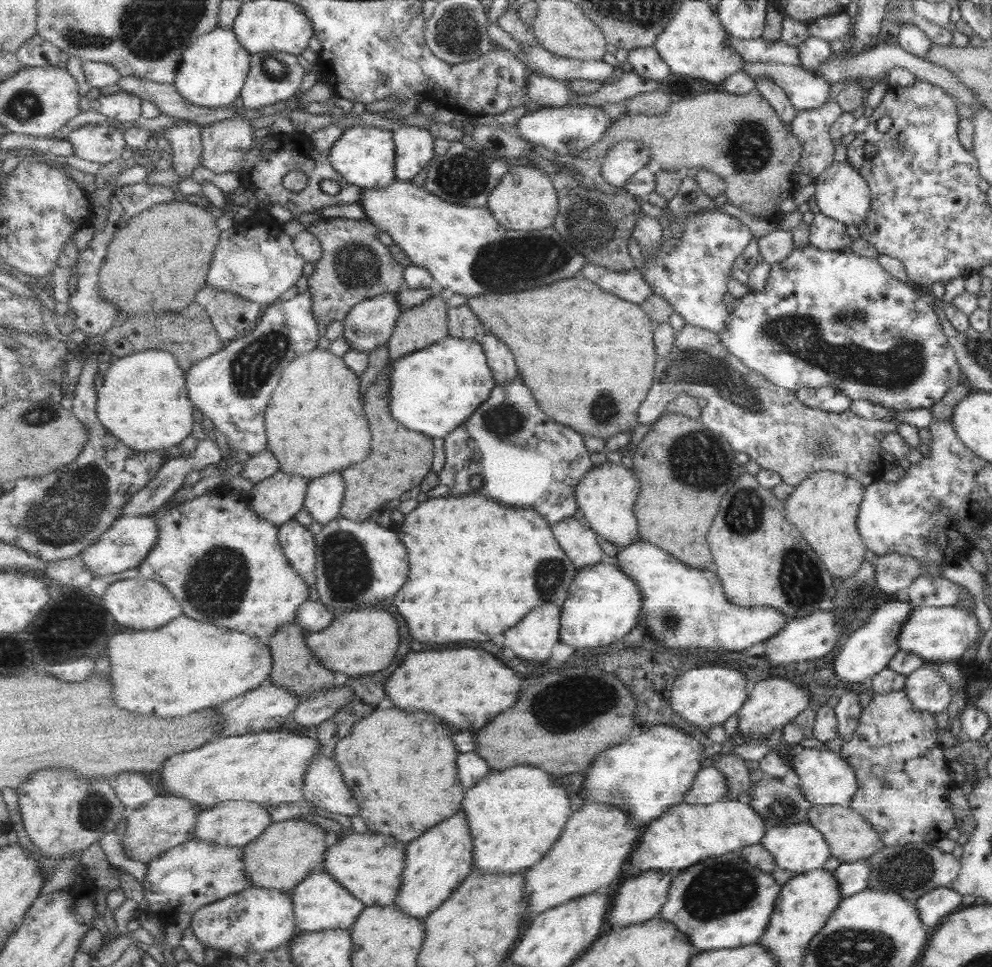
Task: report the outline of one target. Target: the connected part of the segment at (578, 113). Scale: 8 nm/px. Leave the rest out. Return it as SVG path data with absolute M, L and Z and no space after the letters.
M589 104L562 107L532 107L515 124L521 138L541 144L549 151L559 155L575 154L588 149L599 142L613 123L601 107Z

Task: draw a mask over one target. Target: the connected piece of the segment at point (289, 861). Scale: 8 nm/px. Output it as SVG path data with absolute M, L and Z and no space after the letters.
M297 817L273 823L260 837L245 847L245 872L255 882L255 887L293 892L309 873L323 866L329 848L326 846L325 829L316 822Z

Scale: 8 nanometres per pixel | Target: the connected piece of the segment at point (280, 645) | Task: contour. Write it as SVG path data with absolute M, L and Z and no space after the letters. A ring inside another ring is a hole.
M290 622L287 626L282 626L268 643L274 660L271 682L277 686L292 689L292 692L296 692L303 701L320 690L333 688L340 681L338 674L325 666L310 649L306 638L307 633L308 631L296 622Z

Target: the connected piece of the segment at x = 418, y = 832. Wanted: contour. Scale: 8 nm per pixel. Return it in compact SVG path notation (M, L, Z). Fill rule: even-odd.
M398 707L373 711L369 717L352 726L350 734L337 743L334 753L345 783L353 794L357 794L356 799L361 806L359 815L367 822L368 831L410 843L462 810L465 789L460 784L460 772L457 768L461 753L455 746L455 740L451 738L451 727L428 711L407 712Z

